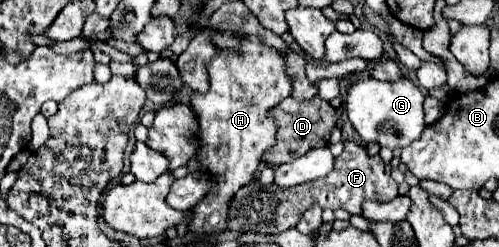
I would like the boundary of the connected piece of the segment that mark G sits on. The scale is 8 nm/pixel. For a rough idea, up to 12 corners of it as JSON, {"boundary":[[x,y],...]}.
{"boundary":[[363,78],[345,108],[365,144],[405,148],[425,130],[409,78]]}

